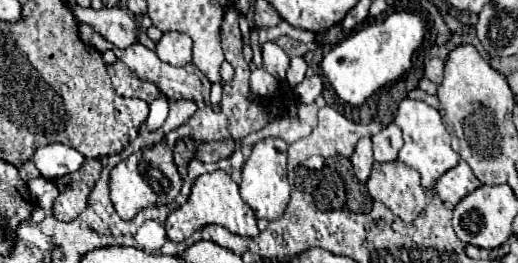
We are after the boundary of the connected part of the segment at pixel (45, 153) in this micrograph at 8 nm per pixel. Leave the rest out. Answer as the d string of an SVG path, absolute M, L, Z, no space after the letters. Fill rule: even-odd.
M50 143L50 145L38 147L32 161L46 179L56 179L80 169L84 157L70 145Z

